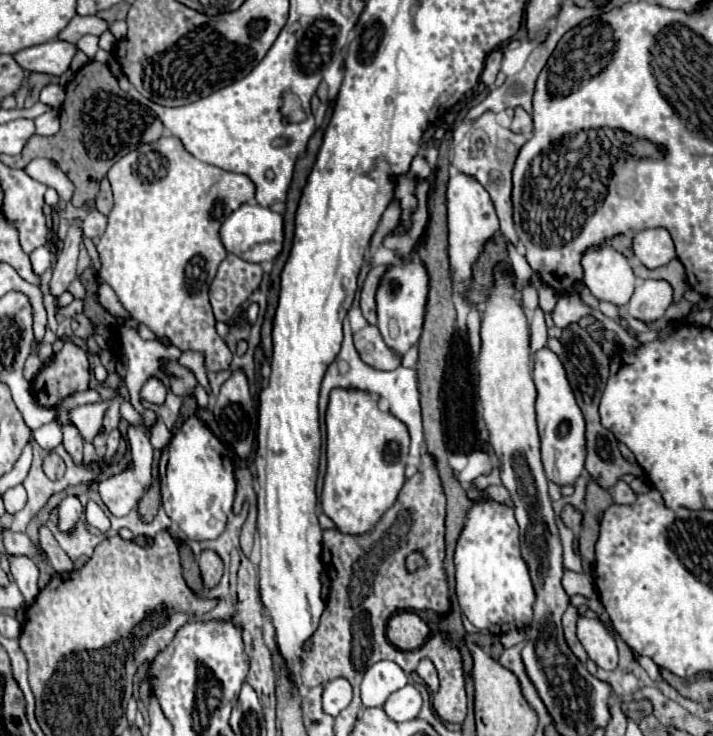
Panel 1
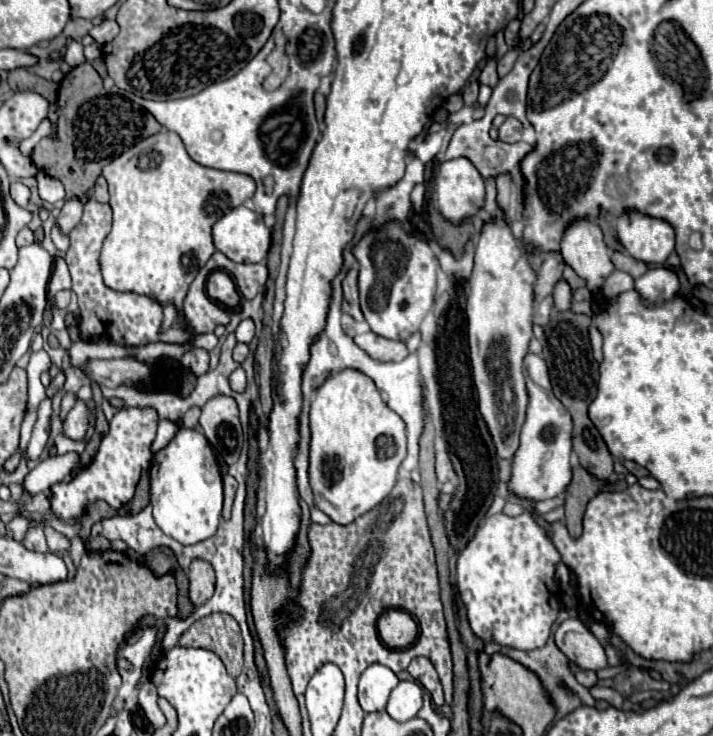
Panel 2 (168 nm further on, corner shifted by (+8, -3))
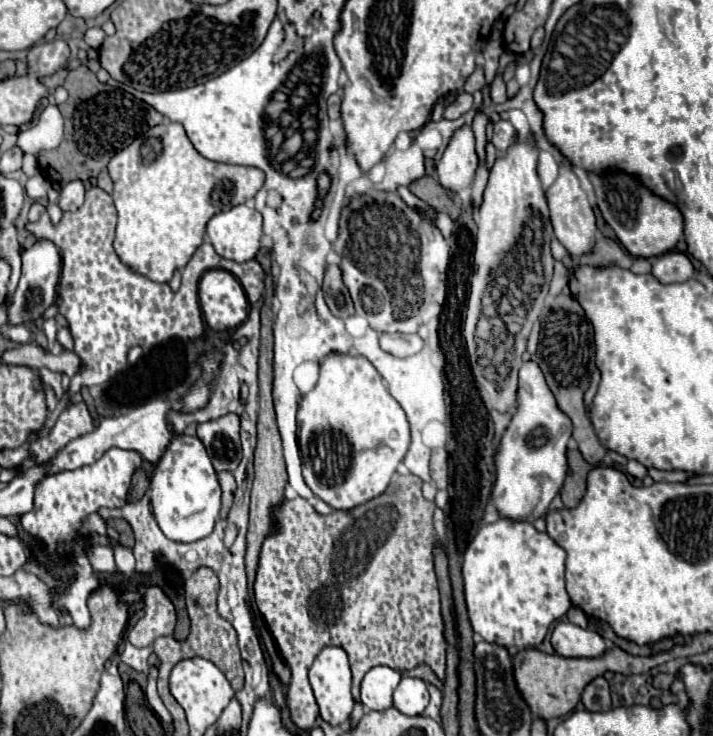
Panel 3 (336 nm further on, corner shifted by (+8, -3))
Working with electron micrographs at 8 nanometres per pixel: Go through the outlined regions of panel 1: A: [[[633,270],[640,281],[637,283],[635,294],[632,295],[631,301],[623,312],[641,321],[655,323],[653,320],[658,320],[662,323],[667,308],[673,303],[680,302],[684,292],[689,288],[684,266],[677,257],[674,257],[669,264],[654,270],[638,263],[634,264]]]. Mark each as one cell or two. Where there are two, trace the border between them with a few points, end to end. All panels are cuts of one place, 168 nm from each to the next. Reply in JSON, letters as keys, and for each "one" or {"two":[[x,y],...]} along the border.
{"A":{"two":[[640,280],[648,278],[664,280],[672,289],[673,302]]}}

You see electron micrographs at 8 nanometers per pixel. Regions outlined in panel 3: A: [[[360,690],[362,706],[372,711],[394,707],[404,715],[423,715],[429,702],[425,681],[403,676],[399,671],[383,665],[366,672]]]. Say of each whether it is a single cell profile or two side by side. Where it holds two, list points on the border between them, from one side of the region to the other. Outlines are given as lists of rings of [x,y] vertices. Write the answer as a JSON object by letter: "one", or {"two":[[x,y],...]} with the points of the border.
{"A":{"two":[[403,676],[393,691],[393,706]]}}

